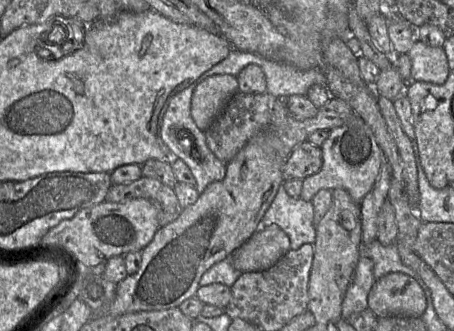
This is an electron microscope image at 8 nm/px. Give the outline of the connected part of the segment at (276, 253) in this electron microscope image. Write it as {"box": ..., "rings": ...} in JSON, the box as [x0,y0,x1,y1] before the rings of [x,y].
{"box":[232,225,290,273],"rings":[[[276,225],[260,227],[232,253],[232,263],[241,273],[269,269],[290,250],[288,235]]]}

